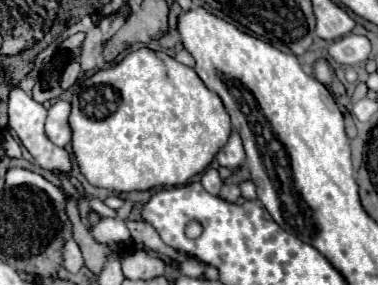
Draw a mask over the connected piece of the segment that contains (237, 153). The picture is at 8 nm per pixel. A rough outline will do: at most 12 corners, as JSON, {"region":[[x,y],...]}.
{"region":[[236,131],[216,155],[222,167],[236,171],[244,161],[244,147]]}

